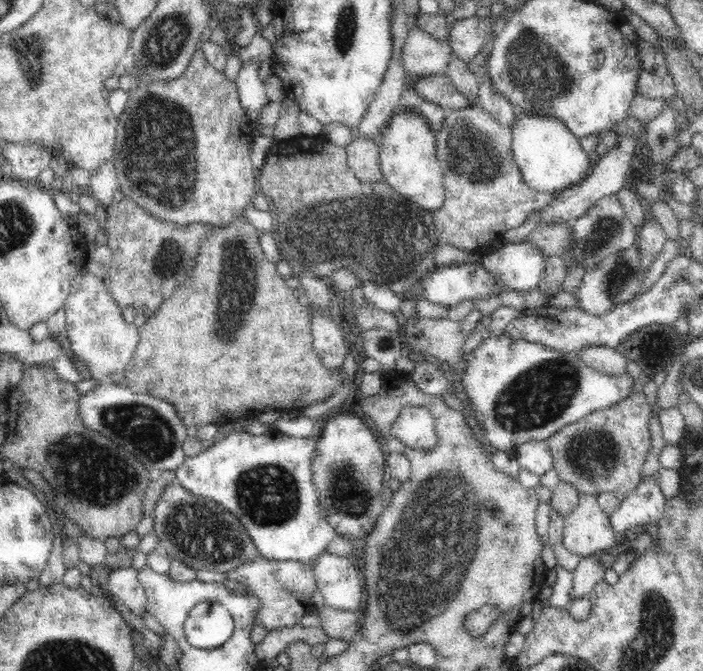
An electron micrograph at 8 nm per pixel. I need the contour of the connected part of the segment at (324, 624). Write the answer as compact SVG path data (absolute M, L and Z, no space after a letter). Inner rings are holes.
M324 605L317 609L321 627L330 639L350 641L358 634L358 616L356 611L343 611Z

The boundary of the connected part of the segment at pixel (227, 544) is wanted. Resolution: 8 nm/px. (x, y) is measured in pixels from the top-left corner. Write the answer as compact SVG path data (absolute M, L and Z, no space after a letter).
M176 480L165 487L153 512L157 546L169 560L180 559L196 570L228 573L240 564L258 558L259 552L252 537L236 515L213 500L193 495Z

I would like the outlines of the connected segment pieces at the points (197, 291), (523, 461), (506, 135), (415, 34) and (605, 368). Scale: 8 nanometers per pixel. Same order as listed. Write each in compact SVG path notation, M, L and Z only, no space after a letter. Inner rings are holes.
M244 211L230 224L219 226L217 229L210 229L203 238L200 252L198 252L196 262L194 262L194 268L190 270L192 276L187 276L186 282L176 288L172 296L169 296L168 300L158 308L158 312L152 318L148 318L143 327L139 328L139 344L132 360L129 362L130 364L124 370L124 384L133 392L146 393L172 403L176 407L176 413L179 414L178 417L184 421L184 427L186 428L191 425L197 428L205 424L225 425L242 417L256 415L266 408L273 408L279 411L285 408L288 408L288 410L290 408L302 410L310 406L310 404L328 400L345 380L343 368L340 371L330 372L322 365L318 354L313 349L313 337L311 334L313 312L311 312L310 308L304 307L297 299L297 290L289 288L284 283L285 278L276 270L276 263L266 258L266 254L260 247L258 232L259 230L246 219Z
M532 440L522 444L513 452L521 470L542 476L553 468L554 457L550 453L547 440Z
M481 107L449 110L442 128L434 134L439 165L444 170L445 200L442 208L431 211L434 216L436 238L440 243L465 250L480 250L481 246L502 240L507 230L524 224L528 214L543 209L554 200L554 193L536 191L526 185L512 155L513 133L508 126L501 125Z
M414 27L408 31L401 63L407 75L442 75L452 53L453 48L448 39L438 40L420 27Z
M590 346L590 348L582 348L576 355L584 361L584 364L601 374L620 376L627 373L628 358L620 354L620 350L604 346Z

